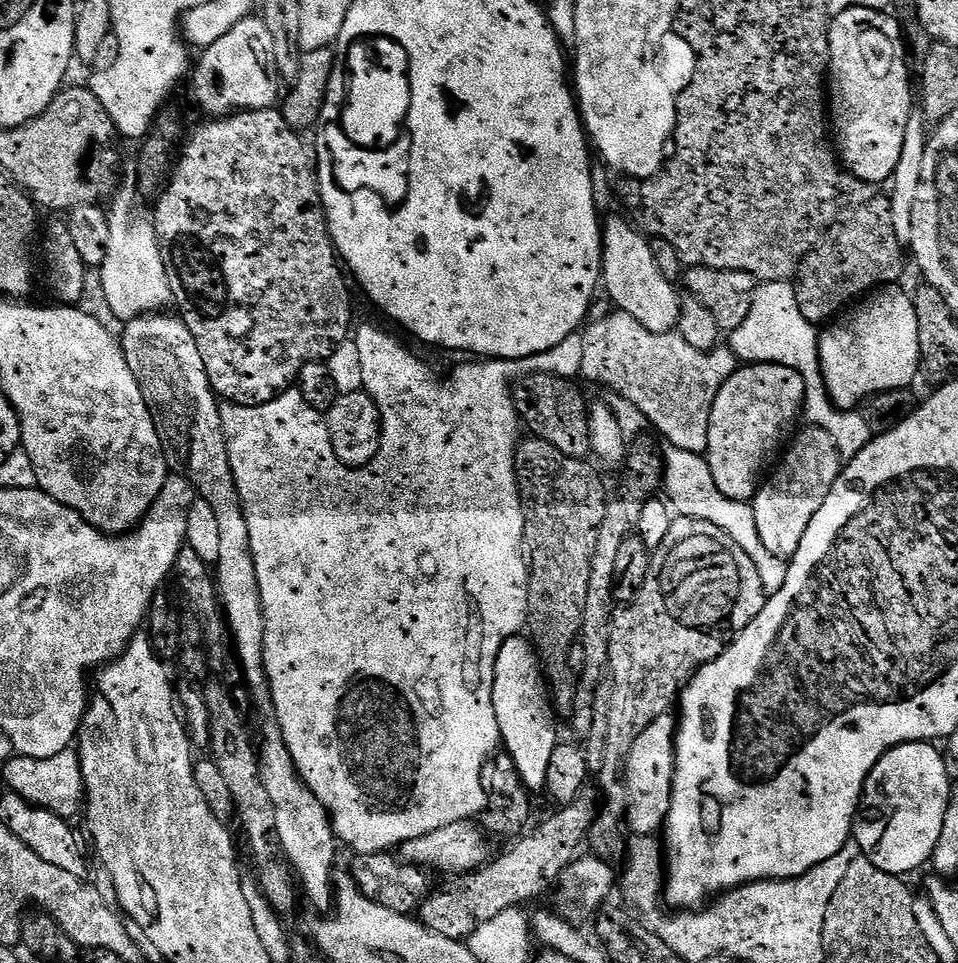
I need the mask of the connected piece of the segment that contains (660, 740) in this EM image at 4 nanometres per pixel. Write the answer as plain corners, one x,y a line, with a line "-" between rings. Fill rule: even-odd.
675,715
659,716
638,734
628,755
628,763
622,769
622,791
628,803
626,828
632,836
656,836
668,821
668,810
672,801
672,778
676,769
676,729
678,720

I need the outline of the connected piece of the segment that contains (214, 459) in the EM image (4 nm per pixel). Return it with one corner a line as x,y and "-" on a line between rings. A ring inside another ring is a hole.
149,314
146,316
139,316
138,319
127,321
127,323
123,325
124,336
121,335
119,341
120,348
124,351
124,357
126,358
126,366
130,366
130,370
134,374
134,378
142,392
142,398
150,410
152,422
158,434
158,442
160,443
162,454
164,455
164,461
168,463
169,473
187,478
192,484
192,489
195,490
197,497
201,500
205,500
217,506
223,506
223,504
235,505
238,497
236,495
236,485
232,482
232,471
228,465
228,443
224,440
224,431
220,425
220,404
218,403
218,397
216,393
212,391
212,387
208,382
208,375
202,366
202,356
198,354
198,346
194,342
190,330
184,325
183,320
177,318
175,315
172,315
173,317
164,315
165,314

